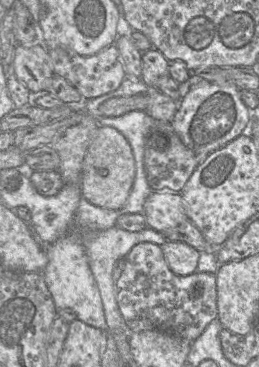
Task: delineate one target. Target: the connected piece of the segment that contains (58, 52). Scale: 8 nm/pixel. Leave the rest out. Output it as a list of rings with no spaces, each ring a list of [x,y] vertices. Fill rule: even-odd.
[[[114,43],[91,56],[79,55],[65,47],[48,49],[48,53],[54,75],[60,76],[72,84],[84,100],[115,91],[127,76],[121,54]]]

